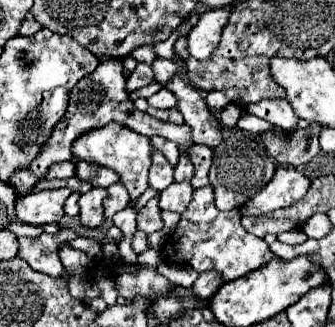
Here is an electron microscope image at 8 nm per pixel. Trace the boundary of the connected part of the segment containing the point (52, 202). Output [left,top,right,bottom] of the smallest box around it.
[16,189,70,225]

